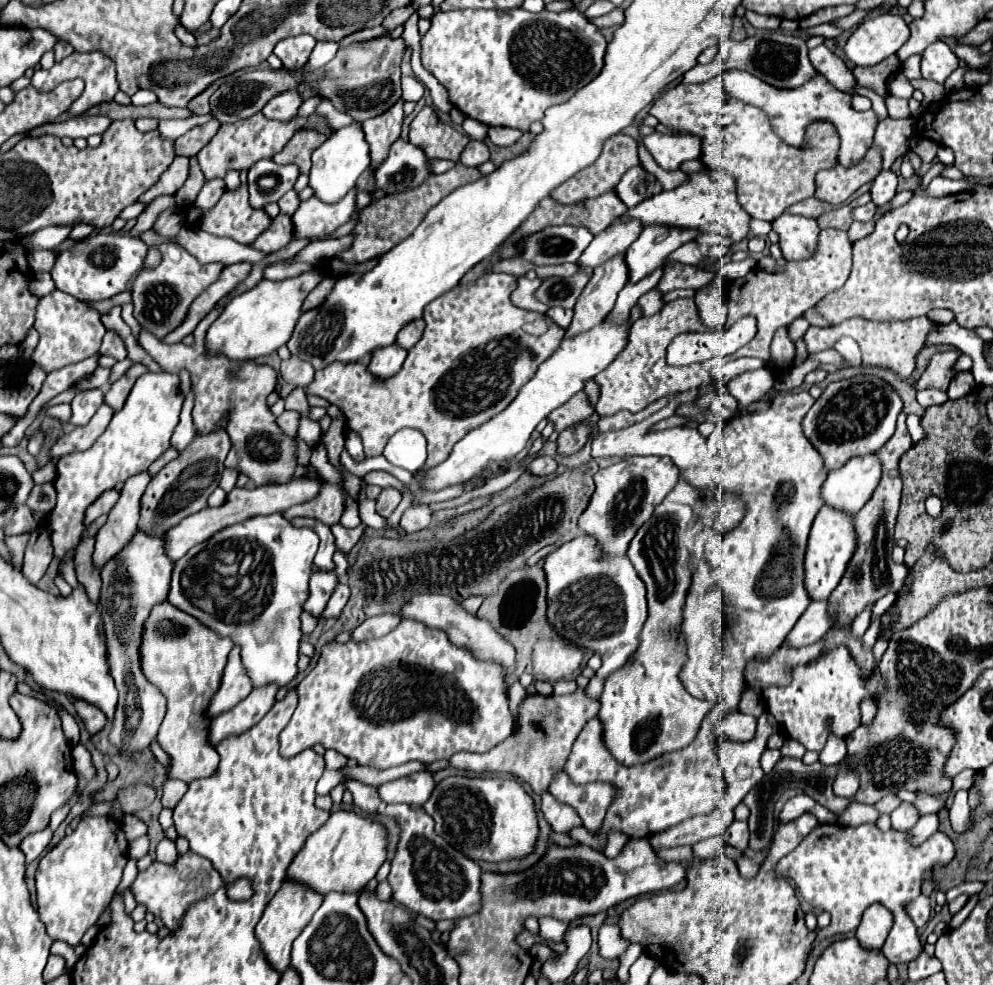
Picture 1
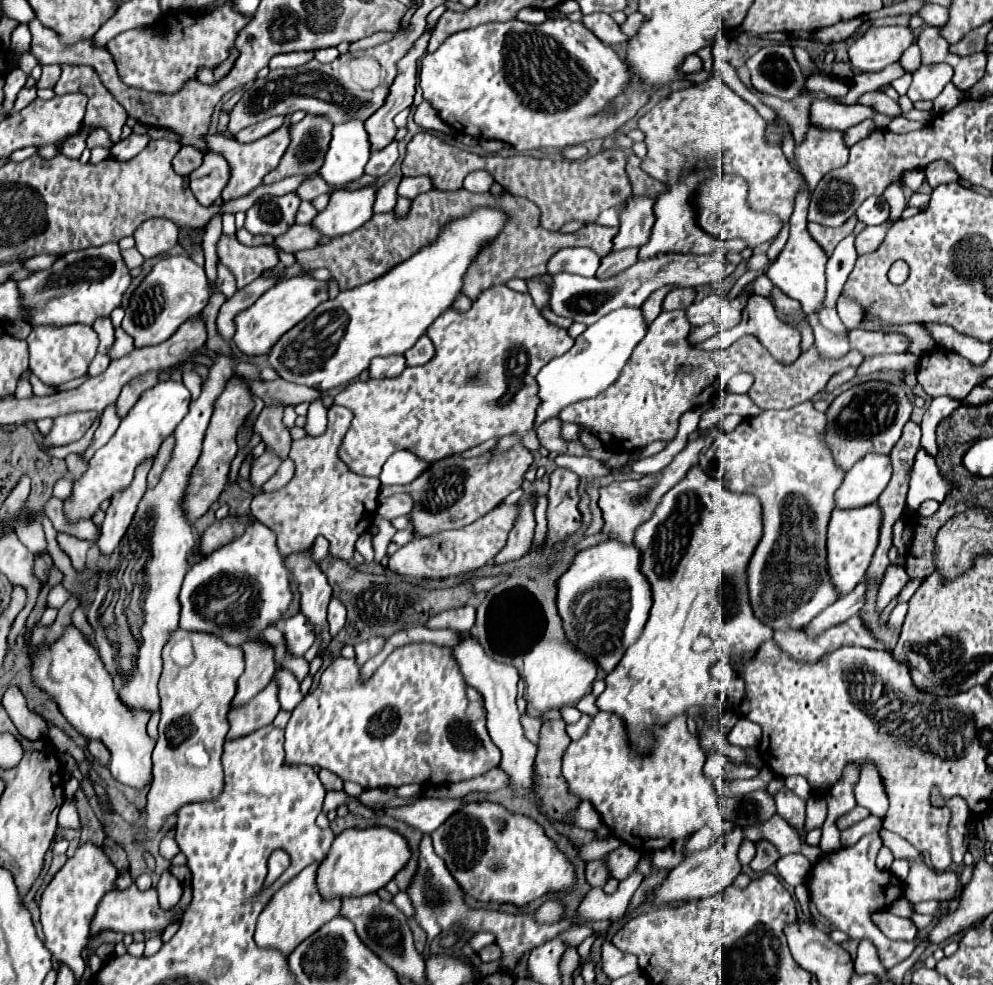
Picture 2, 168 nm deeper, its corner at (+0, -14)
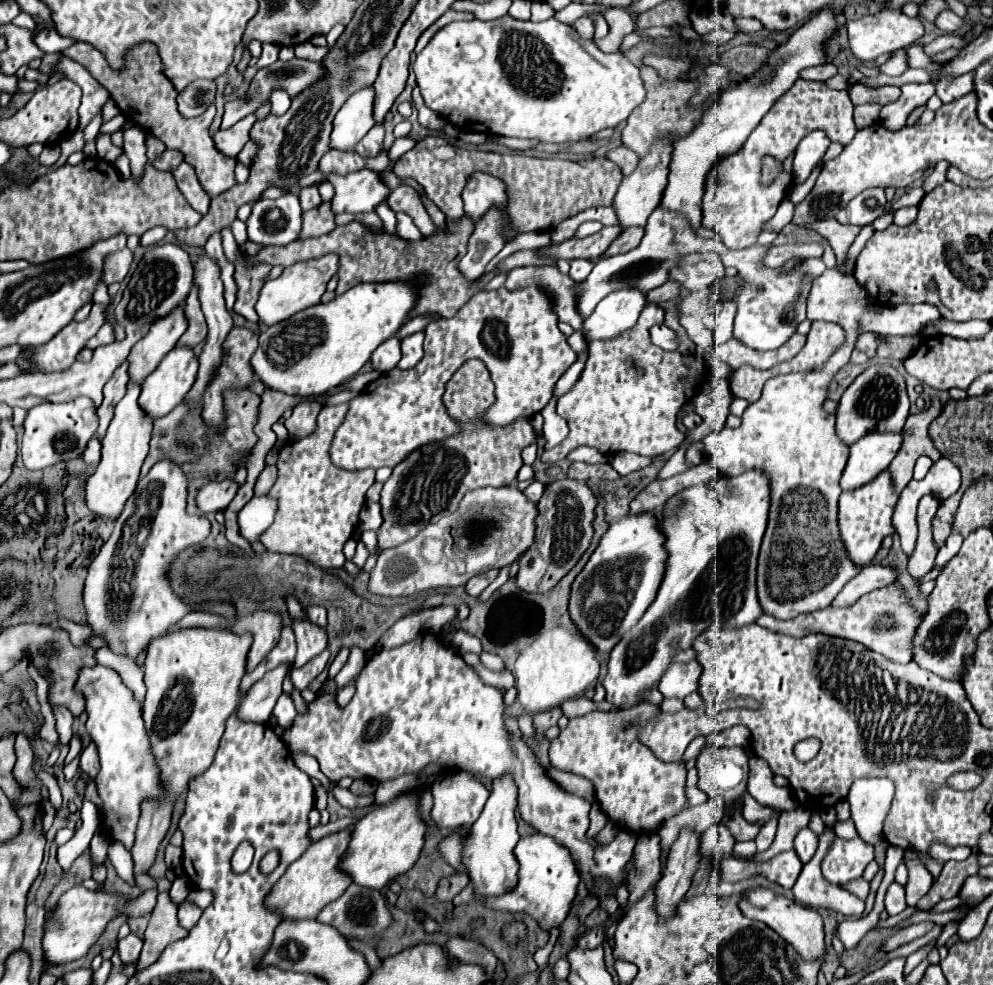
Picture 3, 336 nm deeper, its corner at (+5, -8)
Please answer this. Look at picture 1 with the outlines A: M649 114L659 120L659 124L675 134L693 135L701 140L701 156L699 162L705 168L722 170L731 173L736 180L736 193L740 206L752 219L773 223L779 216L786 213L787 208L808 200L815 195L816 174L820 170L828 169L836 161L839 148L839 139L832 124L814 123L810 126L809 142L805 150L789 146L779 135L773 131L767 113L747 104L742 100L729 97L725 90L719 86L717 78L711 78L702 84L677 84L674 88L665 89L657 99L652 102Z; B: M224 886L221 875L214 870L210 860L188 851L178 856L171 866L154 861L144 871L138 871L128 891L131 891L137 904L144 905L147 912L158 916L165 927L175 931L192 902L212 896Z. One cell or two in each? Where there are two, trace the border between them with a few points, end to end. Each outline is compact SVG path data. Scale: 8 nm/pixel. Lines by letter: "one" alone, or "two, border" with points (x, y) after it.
A: one
B: one

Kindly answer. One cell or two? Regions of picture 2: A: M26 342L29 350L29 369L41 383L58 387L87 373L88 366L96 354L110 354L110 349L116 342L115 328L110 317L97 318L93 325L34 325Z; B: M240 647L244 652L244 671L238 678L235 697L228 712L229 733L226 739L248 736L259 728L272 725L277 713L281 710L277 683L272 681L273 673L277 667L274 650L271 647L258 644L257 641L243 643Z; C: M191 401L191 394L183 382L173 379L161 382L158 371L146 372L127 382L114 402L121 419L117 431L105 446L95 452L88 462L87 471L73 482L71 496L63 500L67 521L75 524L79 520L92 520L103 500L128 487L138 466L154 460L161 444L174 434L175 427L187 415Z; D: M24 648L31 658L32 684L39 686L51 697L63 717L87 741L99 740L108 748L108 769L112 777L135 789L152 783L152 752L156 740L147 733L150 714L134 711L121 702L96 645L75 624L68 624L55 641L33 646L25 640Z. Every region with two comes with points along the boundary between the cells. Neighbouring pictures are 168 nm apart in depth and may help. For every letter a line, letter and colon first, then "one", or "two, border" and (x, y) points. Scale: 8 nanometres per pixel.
A: two, border (92, 325), (91, 327), (98, 337), (98, 352)
B: two, border (271, 681), (244, 704), (231, 708)
C: two, border (159, 382), (148, 388), (122, 419)
D: one

